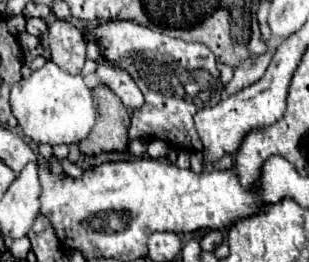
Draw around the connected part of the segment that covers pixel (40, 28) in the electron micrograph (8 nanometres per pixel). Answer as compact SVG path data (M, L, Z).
M28 18L26 20L26 30L30 34L34 34L34 36L42 36L42 34L48 32L48 26L46 26L46 22L42 18Z

